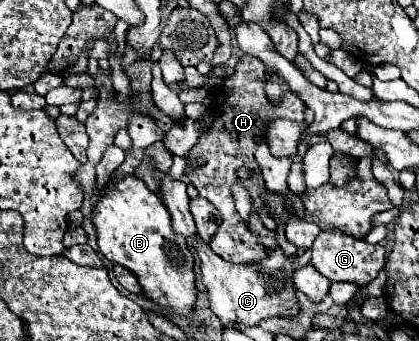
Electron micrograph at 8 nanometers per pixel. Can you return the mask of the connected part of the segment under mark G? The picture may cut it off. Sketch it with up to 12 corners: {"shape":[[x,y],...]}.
{"shape":[[322,231],[310,263],[330,281],[366,285],[382,245]]}

